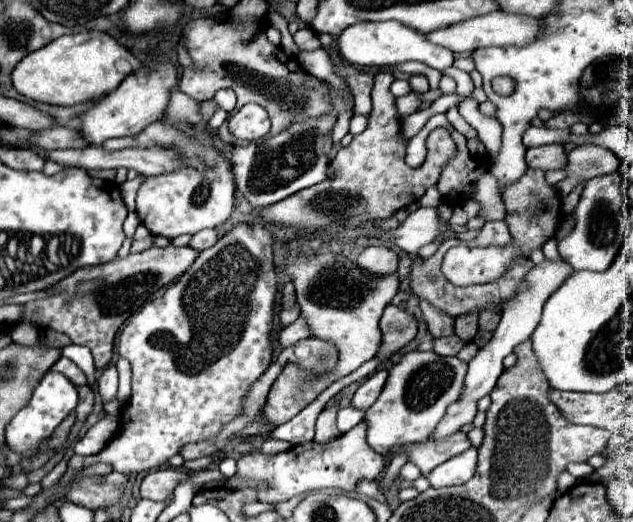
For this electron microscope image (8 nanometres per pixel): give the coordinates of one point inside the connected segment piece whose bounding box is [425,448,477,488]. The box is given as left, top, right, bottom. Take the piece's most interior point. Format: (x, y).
(457, 470)

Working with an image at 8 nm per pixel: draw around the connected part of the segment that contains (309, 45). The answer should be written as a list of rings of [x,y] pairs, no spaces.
[[[299,28],[295,34],[293,34],[293,38],[295,38],[295,44],[301,48],[301,50],[317,50],[317,48],[321,48],[321,42],[319,42],[319,38],[317,38],[317,34],[311,30],[311,28]]]

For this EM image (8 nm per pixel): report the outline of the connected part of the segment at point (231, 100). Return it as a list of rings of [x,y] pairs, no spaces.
[[[221,89],[215,94],[215,102],[219,104],[219,108],[231,112],[235,108],[235,92],[231,89]]]

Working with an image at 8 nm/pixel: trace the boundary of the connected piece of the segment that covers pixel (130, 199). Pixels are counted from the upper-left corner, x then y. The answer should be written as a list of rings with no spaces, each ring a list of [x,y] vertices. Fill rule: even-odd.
[[[141,174],[141,176],[137,176],[135,180],[121,184],[121,194],[123,194],[123,200],[125,200],[125,204],[127,204],[129,212],[135,212],[135,196],[137,196],[137,190],[139,190],[139,186],[143,184],[143,182],[141,182],[143,178],[145,178],[145,176]]]

